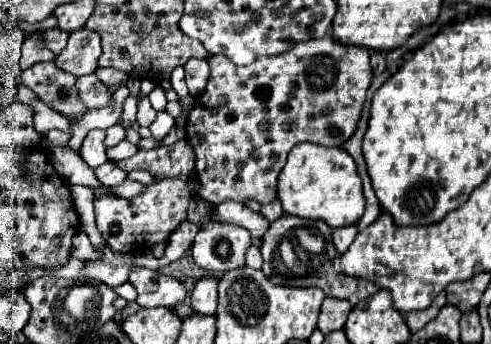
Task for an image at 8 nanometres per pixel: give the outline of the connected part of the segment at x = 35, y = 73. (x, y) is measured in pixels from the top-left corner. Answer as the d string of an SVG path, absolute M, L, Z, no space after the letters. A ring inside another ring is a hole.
M55 61L37 63L21 73L21 81L25 87L29 87L43 103L47 103L51 109L67 115L67 117L79 117L87 111L87 107L81 107L77 99L77 87L75 75L69 75L67 71L61 71Z

